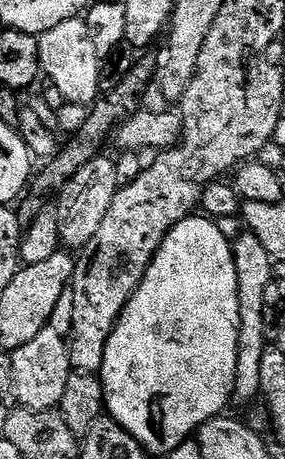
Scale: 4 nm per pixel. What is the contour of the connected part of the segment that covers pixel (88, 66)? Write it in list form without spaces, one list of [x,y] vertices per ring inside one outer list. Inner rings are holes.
[[[83,19],[58,22],[54,30],[46,30],[39,35],[40,66],[47,83],[62,90],[69,104],[91,105],[101,95],[100,66],[102,57],[90,42],[90,30]]]

